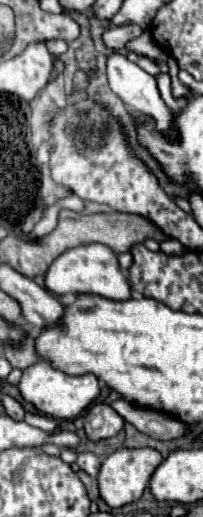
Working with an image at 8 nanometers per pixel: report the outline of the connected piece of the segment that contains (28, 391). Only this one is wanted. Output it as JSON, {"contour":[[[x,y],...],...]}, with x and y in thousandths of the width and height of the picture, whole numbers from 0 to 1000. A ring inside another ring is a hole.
{"contour":[[[202,694],[113,718],[94,756],[123,776],[163,779],[222,803],[251,803],[271,810],[369,810],[409,791],[429,791],[478,772],[478,764],[498,760],[498,749],[488,749],[488,733],[448,721],[330,725],[330,721],[271,714],[241,698]]]}

